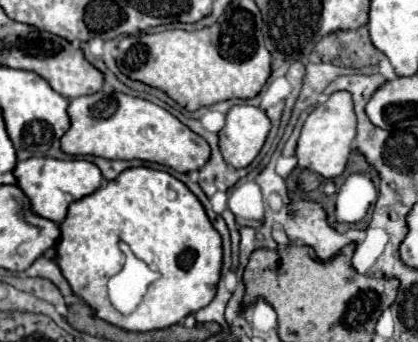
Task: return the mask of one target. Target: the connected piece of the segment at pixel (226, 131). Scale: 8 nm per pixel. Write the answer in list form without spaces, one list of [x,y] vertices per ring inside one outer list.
[[[236,104],[226,114],[226,126],[220,130],[220,152],[234,168],[246,168],[262,150],[272,128],[262,108]]]

